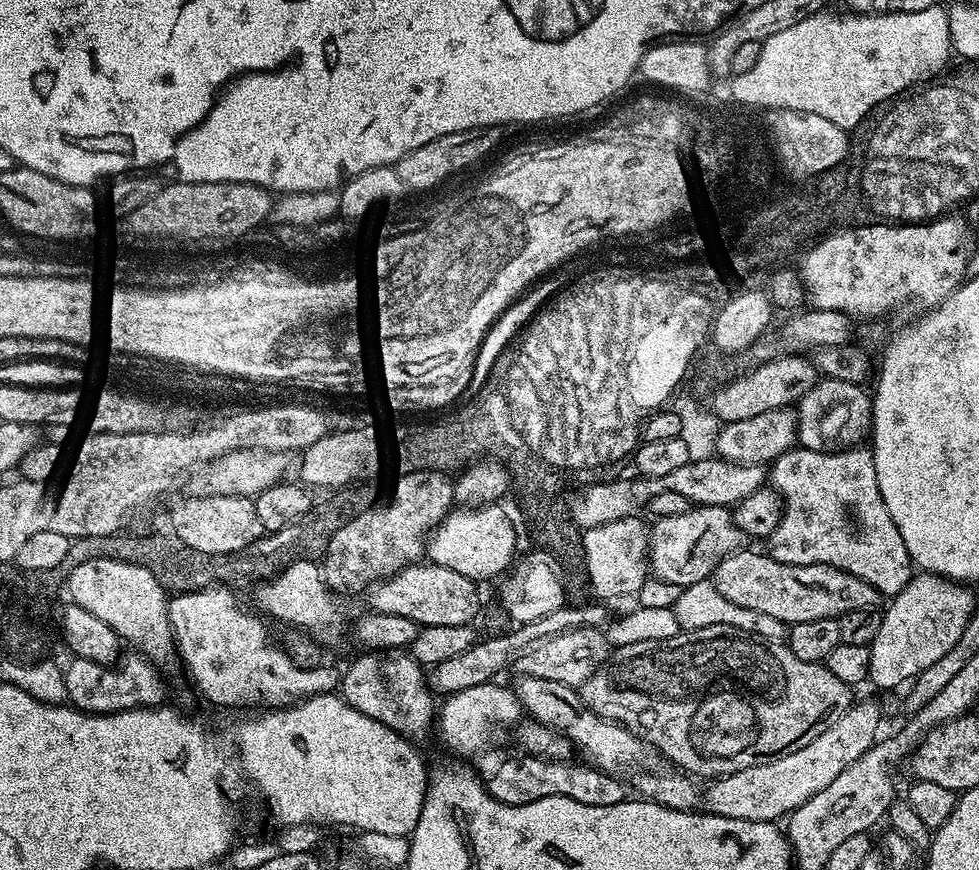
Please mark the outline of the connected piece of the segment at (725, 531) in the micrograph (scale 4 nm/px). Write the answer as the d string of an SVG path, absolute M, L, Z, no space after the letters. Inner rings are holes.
M689 506L686 514L659 517L651 525L647 561L650 572L662 583L674 583L682 589L709 579L717 565L731 552L745 547L746 537L732 520L731 511L722 506Z

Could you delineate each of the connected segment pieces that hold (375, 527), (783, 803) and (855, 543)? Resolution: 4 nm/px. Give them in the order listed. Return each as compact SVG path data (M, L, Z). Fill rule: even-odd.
M424 469L405 476L397 475L395 480L396 489L389 494L388 500L386 496L358 514L358 518L350 518L350 522L330 538L322 561L322 579L333 593L363 593L376 581L388 579L391 573L406 565L423 561L430 530L454 508L453 481L447 472Z
M853 703L830 730L822 730L810 746L794 750L794 754L780 756L746 770L738 770L729 776L721 776L707 785L704 792L703 811L710 816L742 818L746 822L776 822L787 817L798 806L802 806L818 790L826 790L846 766L858 762L866 750L870 750L878 739L880 712L868 704ZM781 816L781 818L779 817Z
M844 446L839 450L794 447L772 461L770 484L784 501L784 511L780 514L778 526L767 537L767 555L794 566L825 564L846 574L854 574L854 578L870 582L870 586L874 586L884 598L897 596L910 583L914 565L906 550L906 542L902 542L902 534L898 534L898 526L894 526L894 518L890 518L886 510L886 502L882 502L878 474L867 447Z

